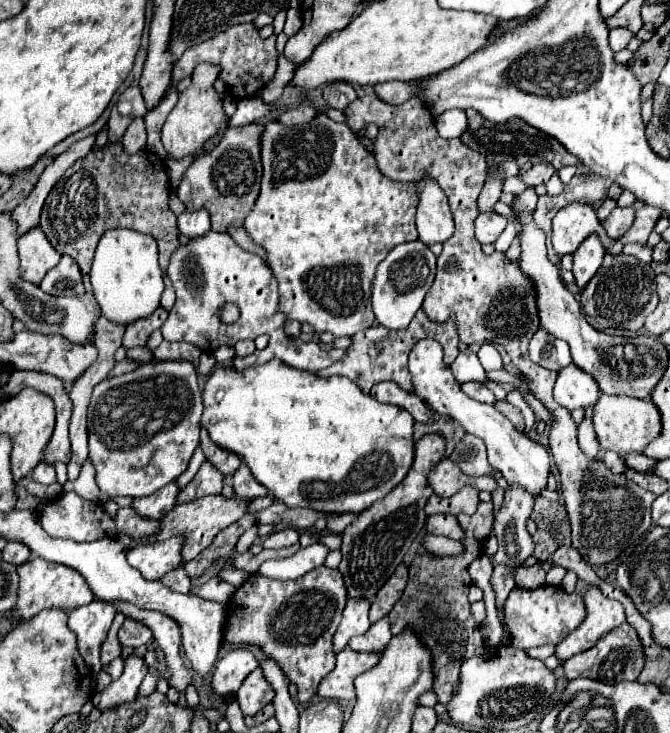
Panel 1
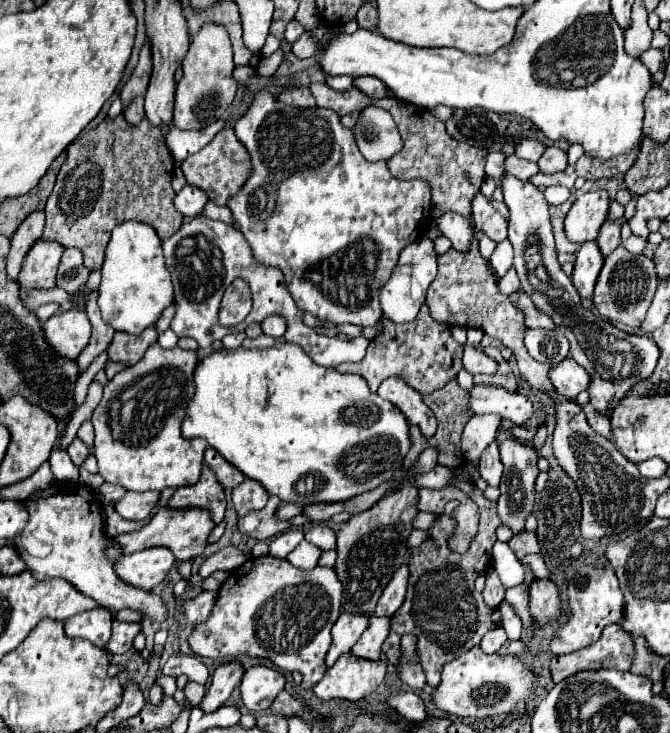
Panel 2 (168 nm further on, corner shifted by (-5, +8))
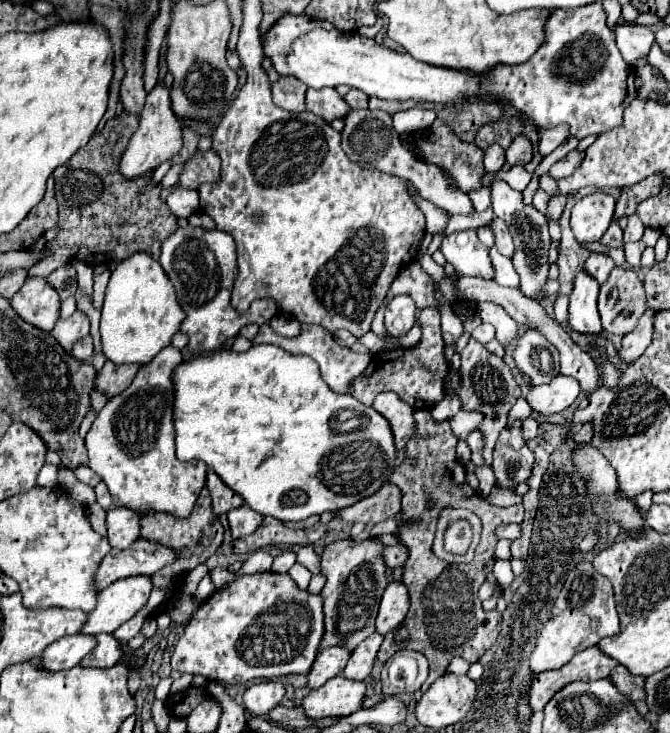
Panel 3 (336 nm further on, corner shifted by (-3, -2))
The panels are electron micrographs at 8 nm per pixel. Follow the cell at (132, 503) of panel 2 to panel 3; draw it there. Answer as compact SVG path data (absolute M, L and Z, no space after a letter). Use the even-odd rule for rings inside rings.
M111 508L107 512L107 528L109 528L109 544L113 548L129 548L139 538L139 520L141 514L129 508Z

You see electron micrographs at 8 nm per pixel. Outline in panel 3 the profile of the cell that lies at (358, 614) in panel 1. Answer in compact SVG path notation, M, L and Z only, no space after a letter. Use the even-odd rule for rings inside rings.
M329 646L323 652L319 652L319 658L315 660L315 666L311 668L309 678L309 688L319 688L323 686L329 678L343 674L343 668L351 656L351 650L343 646Z

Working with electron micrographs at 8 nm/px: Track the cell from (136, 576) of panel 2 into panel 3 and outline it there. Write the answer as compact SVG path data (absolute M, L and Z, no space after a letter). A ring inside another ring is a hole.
M127 576L109 584L99 592L99 600L93 612L89 612L83 634L113 632L119 624L129 620L149 600L153 584L149 576Z

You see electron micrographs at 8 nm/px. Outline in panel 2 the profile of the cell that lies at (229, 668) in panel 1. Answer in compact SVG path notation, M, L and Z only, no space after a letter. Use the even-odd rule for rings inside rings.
M229 662L229 664L221 664L215 674L213 674L213 682L211 688L207 690L205 698L201 700L199 708L205 714L215 712L217 708L221 708L225 704L225 700L231 696L233 688L241 682L243 678L243 668L237 662Z

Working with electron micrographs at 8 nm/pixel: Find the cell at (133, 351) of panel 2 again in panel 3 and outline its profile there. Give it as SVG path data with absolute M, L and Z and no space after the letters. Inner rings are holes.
M107 360L95 380L95 386L99 390L105 390L107 396L111 398L115 394L121 394L133 382L137 370L139 364L113 364L111 360Z

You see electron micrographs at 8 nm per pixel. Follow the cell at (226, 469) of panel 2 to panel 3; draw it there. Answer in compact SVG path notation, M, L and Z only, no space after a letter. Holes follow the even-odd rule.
M213 470L207 472L207 488L211 492L213 510L217 516L225 514L237 506L243 506L243 498L239 494L235 494L229 486L225 486L225 482Z

